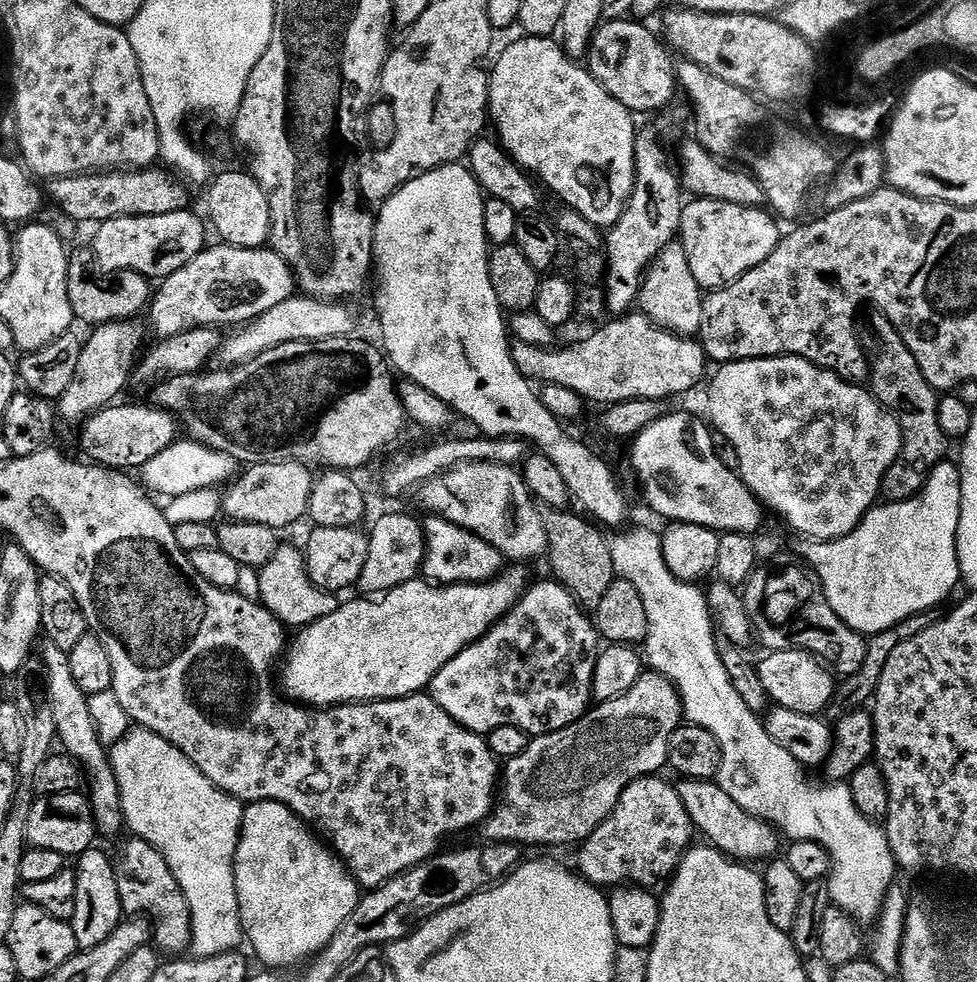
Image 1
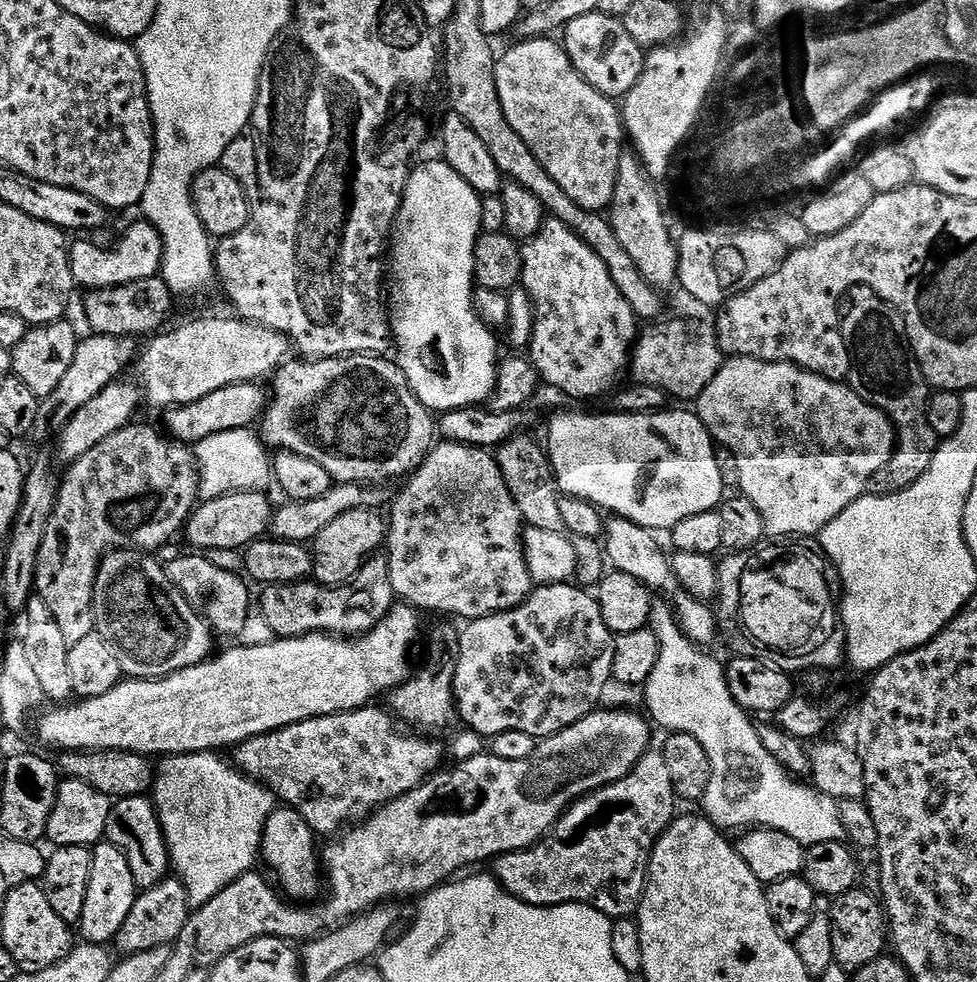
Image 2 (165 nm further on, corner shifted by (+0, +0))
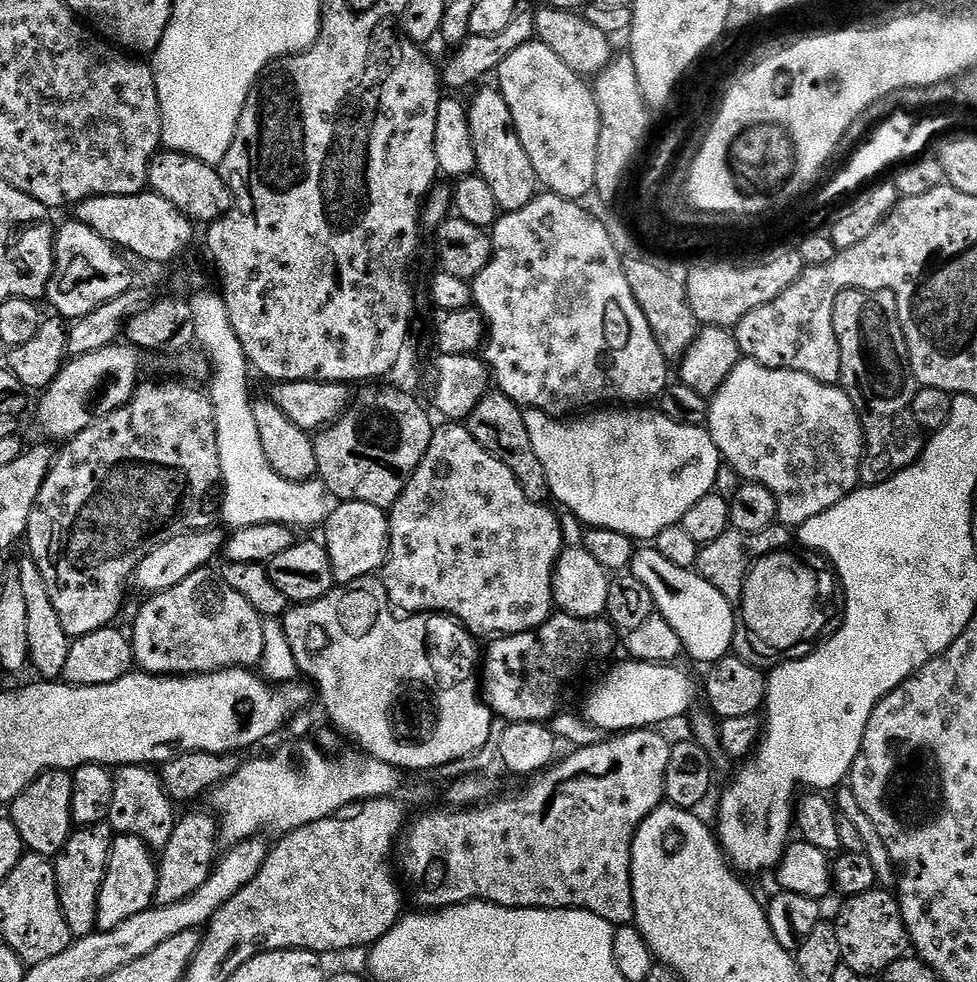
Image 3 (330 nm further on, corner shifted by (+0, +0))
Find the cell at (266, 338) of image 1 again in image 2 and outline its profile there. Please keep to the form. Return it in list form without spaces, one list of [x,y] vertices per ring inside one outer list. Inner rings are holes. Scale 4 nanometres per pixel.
[[[204,316],[201,320],[188,320],[181,328],[169,327],[153,335],[145,343],[149,343],[145,348],[143,345],[135,361],[134,371],[136,370],[140,375],[138,387],[147,403],[149,400],[154,407],[160,408],[159,410],[167,410],[177,408],[179,404],[198,402],[198,398],[206,398],[206,394],[214,390],[222,390],[222,386],[263,381],[263,376],[271,377],[276,369],[289,359],[290,341],[288,337],[278,330],[270,330],[261,324],[251,324],[249,320],[229,316]]]

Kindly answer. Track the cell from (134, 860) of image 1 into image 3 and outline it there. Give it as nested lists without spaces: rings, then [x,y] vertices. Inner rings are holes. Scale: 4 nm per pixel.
[[[125,764],[117,767],[114,775],[114,802],[110,802],[106,823],[112,827],[113,833],[142,838],[142,842],[153,850],[164,849],[166,842],[170,842],[170,834],[174,834],[178,812],[175,812],[174,801],[164,793],[159,771],[142,764]]]

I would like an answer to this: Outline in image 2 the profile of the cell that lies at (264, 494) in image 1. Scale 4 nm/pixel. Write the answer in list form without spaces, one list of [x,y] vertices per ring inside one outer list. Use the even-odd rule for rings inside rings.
[[[263,491],[231,492],[213,500],[203,501],[193,508],[187,524],[182,529],[182,536],[196,547],[193,549],[204,554],[210,550],[243,550],[269,531],[274,504],[264,495]]]

